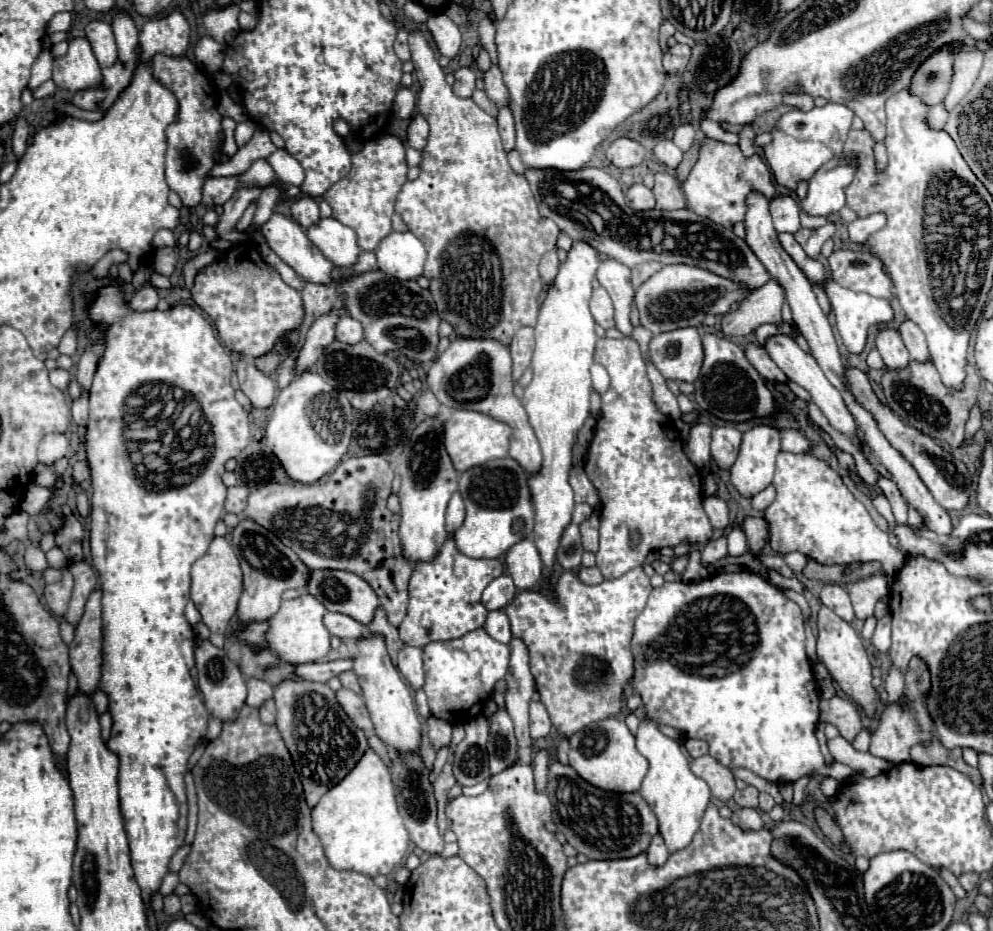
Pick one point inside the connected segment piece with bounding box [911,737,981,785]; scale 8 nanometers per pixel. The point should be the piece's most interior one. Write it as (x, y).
(933, 754)

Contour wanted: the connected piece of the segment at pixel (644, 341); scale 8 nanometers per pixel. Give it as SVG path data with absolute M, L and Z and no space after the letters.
M635 327L631 337L633 337L633 339L639 343L639 347L641 347L641 351L643 351L643 357L647 357L647 359L649 359L647 345L649 345L649 341L651 341L651 333L649 333L645 327Z

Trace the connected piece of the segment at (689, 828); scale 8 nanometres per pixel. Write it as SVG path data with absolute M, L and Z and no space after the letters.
M643 721L637 731L637 751L649 761L649 771L639 789L641 797L645 797L647 805L659 819L659 833L669 849L669 853L677 853L685 849L693 841L701 825L701 817L711 803L709 785L691 773L689 761L681 751L681 745L675 739L665 737L653 721Z

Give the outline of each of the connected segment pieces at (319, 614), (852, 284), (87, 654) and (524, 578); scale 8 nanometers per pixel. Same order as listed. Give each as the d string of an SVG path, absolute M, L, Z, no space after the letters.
M303 593L291 601L283 601L279 611L269 619L269 651L291 665L321 661L331 649L331 635L323 625L325 613L327 609L309 593Z
M833 251L827 261L833 279L843 287L881 299L893 297L893 279L885 271L883 261L871 251Z
M101 591L87 599L85 613L75 627L75 639L69 645L71 669L79 681L79 691L93 697L101 679Z
M525 539L513 545L505 555L507 573L513 577L517 589L535 589L541 583L543 563L533 541Z

